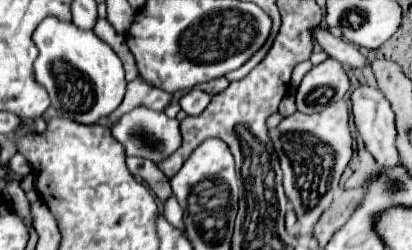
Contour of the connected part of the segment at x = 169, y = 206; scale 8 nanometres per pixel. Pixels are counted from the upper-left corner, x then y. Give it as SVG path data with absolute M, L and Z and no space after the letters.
M172 196L166 204L164 204L164 218L178 230L184 230L184 224L182 224L182 208L178 206L176 198Z

